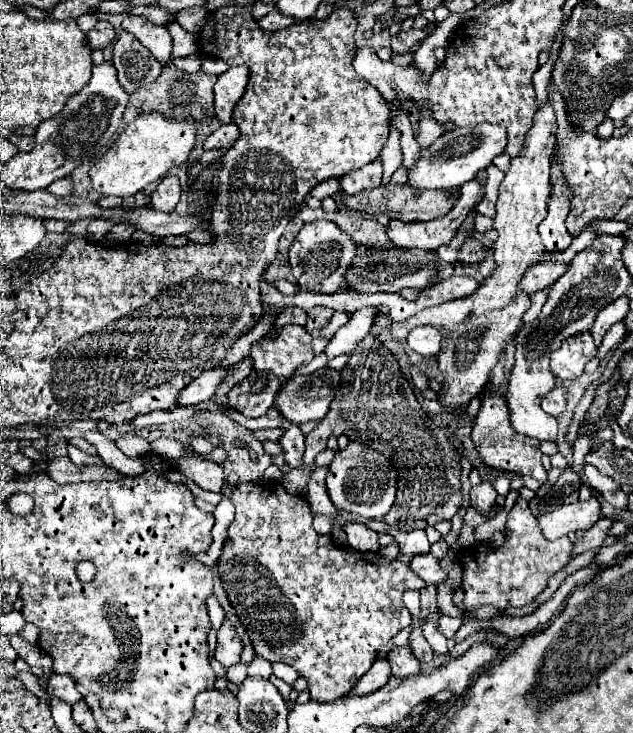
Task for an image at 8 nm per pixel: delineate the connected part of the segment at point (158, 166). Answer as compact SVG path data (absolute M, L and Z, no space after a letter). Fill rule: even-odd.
M157 112L139 116L133 124L119 134L115 144L93 164L89 170L93 190L101 196L135 196L147 184L171 172L175 166L187 160L195 146L195 126L167 122Z

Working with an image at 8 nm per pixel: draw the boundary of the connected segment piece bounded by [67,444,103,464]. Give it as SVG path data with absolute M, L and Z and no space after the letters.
M73 444L67 446L67 456L69 456L75 464L103 464L99 456L89 456L87 452L79 450L79 448L73 446Z

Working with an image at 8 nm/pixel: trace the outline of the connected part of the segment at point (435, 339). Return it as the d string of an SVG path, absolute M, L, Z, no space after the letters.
M419 326L407 336L407 344L421 356L433 356L441 350L443 334L433 326Z

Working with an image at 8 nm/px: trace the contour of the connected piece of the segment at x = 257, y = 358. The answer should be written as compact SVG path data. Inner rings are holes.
M287 324L277 330L275 336L261 338L253 344L251 354L255 370L269 370L279 380L289 378L297 366L313 358L311 334L303 326Z

